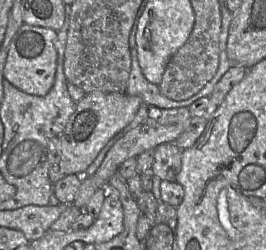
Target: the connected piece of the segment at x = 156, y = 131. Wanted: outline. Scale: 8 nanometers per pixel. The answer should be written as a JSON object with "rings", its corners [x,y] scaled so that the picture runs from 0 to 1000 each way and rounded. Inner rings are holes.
{"rings":[[[699,428],[647,436],[564,432],[560,468],[508,512],[462,532],[406,604],[383,656],[350,700],[361,732],[402,748],[406,724],[444,684],[462,648],[489,632],[511,632],[545,604],[579,600],[613,572],[662,564],[692,528],[714,472],[711,432]]]}

